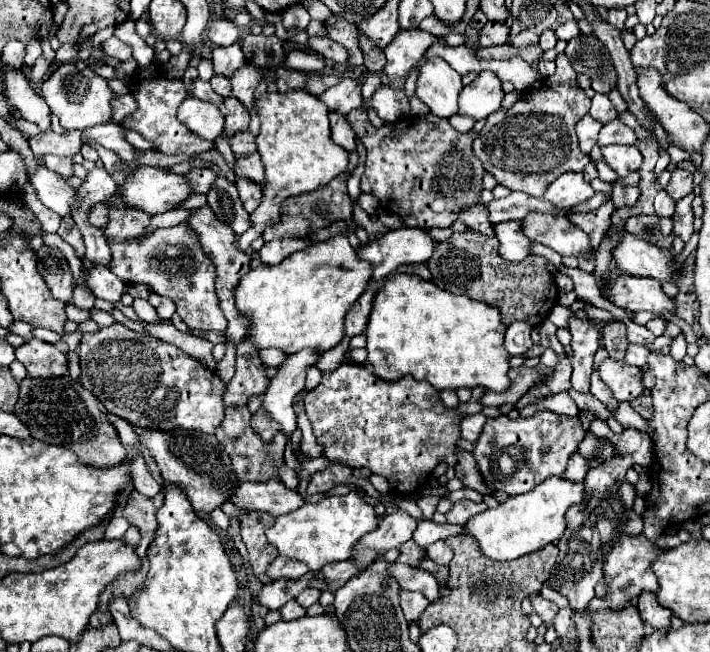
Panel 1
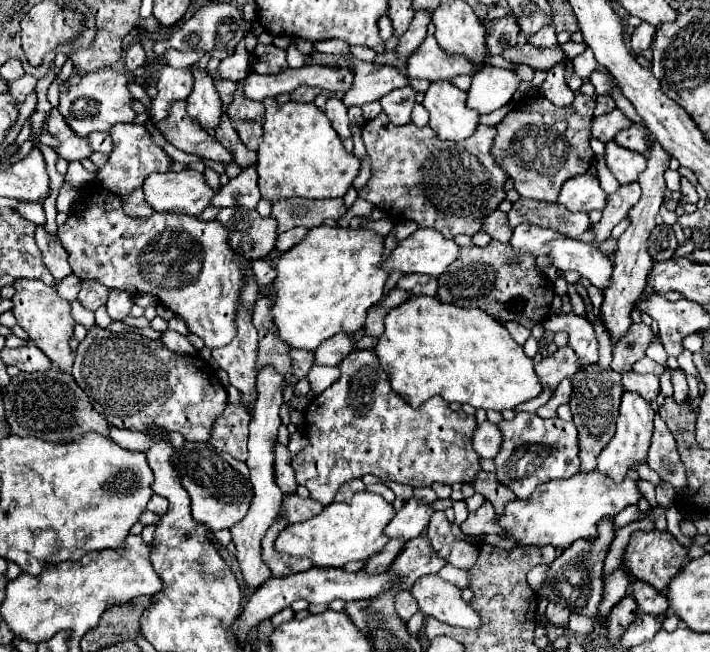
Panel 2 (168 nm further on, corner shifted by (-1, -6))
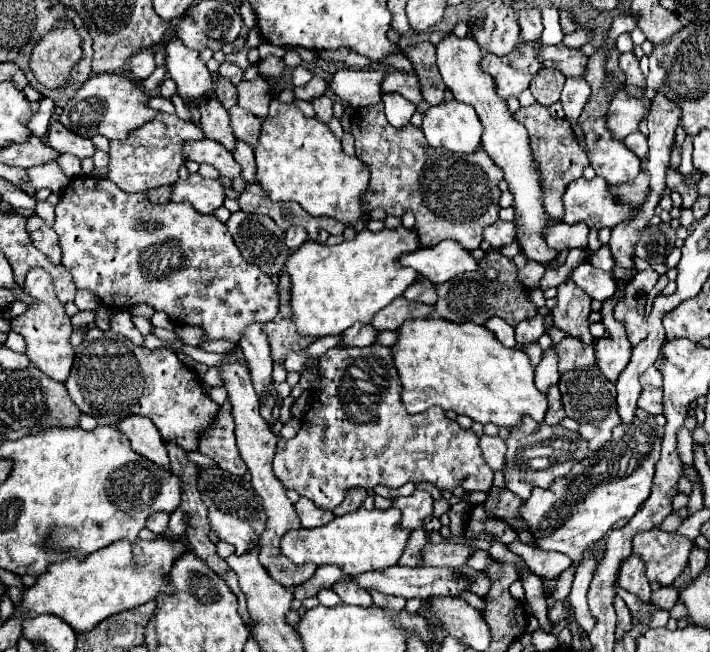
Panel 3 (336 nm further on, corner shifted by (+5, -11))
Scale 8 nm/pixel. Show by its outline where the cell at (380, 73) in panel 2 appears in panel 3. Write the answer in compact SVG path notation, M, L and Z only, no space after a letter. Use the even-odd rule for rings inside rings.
M389 72L383 80L383 92L399 92L407 100L411 100L415 106L423 102L421 96L421 82L417 74L407 74L407 72Z

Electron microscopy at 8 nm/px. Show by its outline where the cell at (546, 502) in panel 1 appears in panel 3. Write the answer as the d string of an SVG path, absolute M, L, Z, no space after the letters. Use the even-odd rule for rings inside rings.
M635 418L633 424L613 428L609 444L591 452L581 460L569 476L559 480L559 492L533 488L531 498L521 506L521 518L527 522L535 544L541 550L563 552L571 558L573 571L563 571L557 579L552 596L557 601L567 599L581 554L587 546L601 540L617 520L633 518L637 508L649 498L655 464L659 460L661 436L651 420Z

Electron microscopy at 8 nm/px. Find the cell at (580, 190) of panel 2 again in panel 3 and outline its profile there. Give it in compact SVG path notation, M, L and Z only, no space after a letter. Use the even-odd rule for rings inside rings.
M599 176L593 180L579 178L571 182L563 196L565 204L565 222L577 224L585 222L593 230L615 228L625 220L633 220L637 216L637 208L625 208L625 204L617 204L613 196L609 196L609 186Z

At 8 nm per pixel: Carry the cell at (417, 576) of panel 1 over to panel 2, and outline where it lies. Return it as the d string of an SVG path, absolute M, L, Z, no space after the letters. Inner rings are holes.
M437 575L421 577L411 587L411 595L417 599L423 615L431 615L455 627L467 627L467 629L481 627L479 615L475 615L471 605L461 599L459 587L443 581Z

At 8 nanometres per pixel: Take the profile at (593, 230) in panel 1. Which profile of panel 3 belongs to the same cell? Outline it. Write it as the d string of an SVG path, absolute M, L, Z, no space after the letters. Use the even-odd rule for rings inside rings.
M639 172L639 176L629 184L609 186L609 190L617 200L641 206L645 202L645 196L649 196L649 172Z

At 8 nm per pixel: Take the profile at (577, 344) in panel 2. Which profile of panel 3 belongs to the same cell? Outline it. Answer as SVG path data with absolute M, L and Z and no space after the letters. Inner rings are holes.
M569 276L565 284L557 286L557 306L553 308L555 326L569 336L585 340L585 344L591 344L593 336L589 334L589 314L591 298L585 296Z

